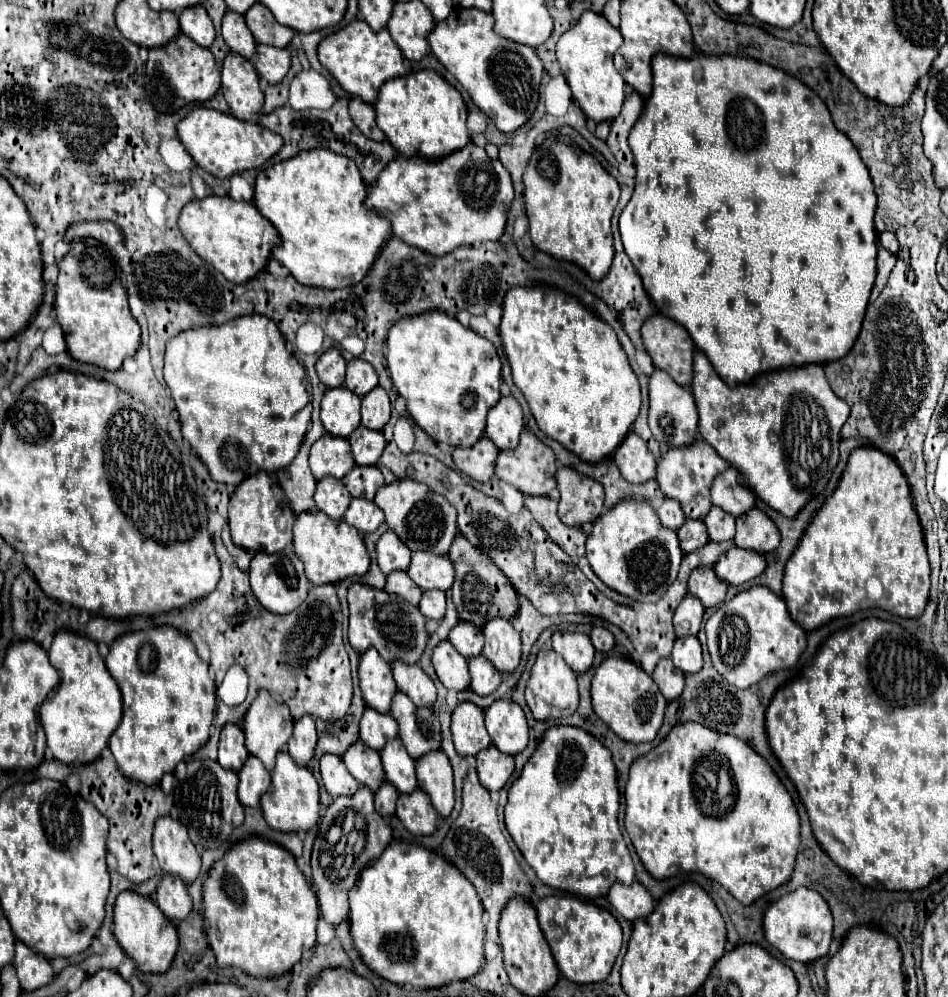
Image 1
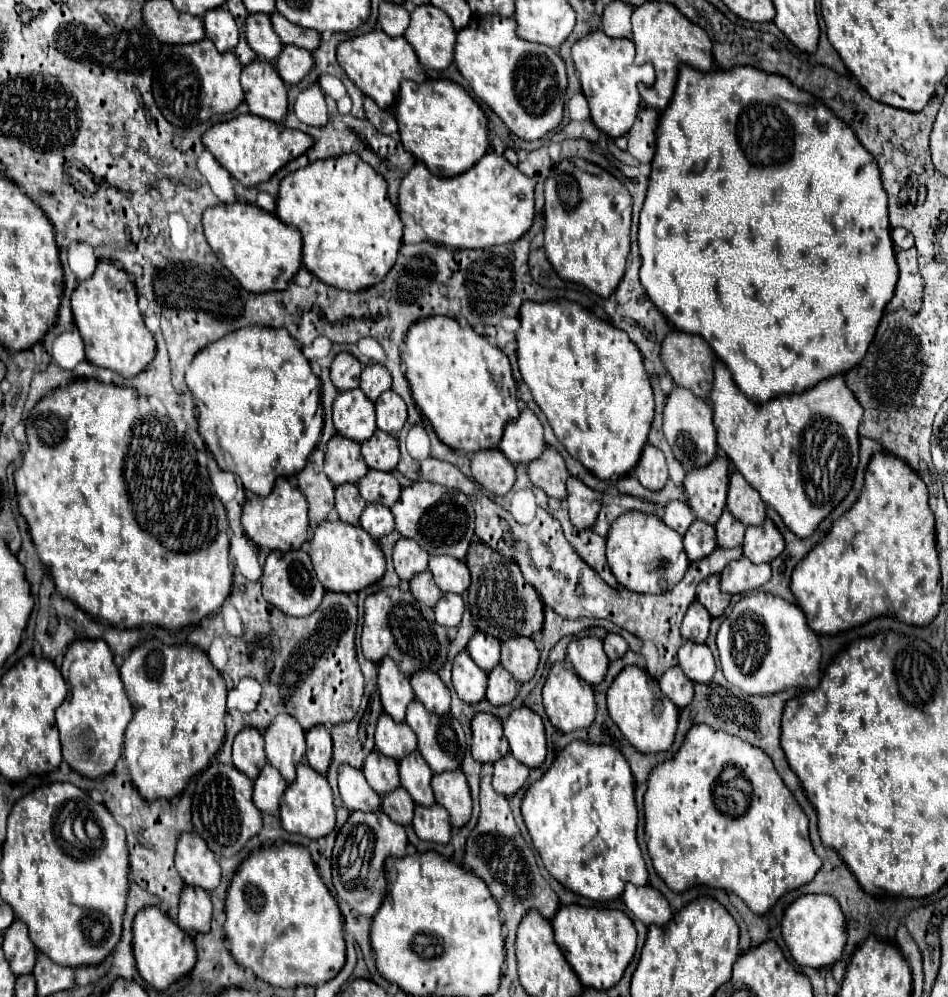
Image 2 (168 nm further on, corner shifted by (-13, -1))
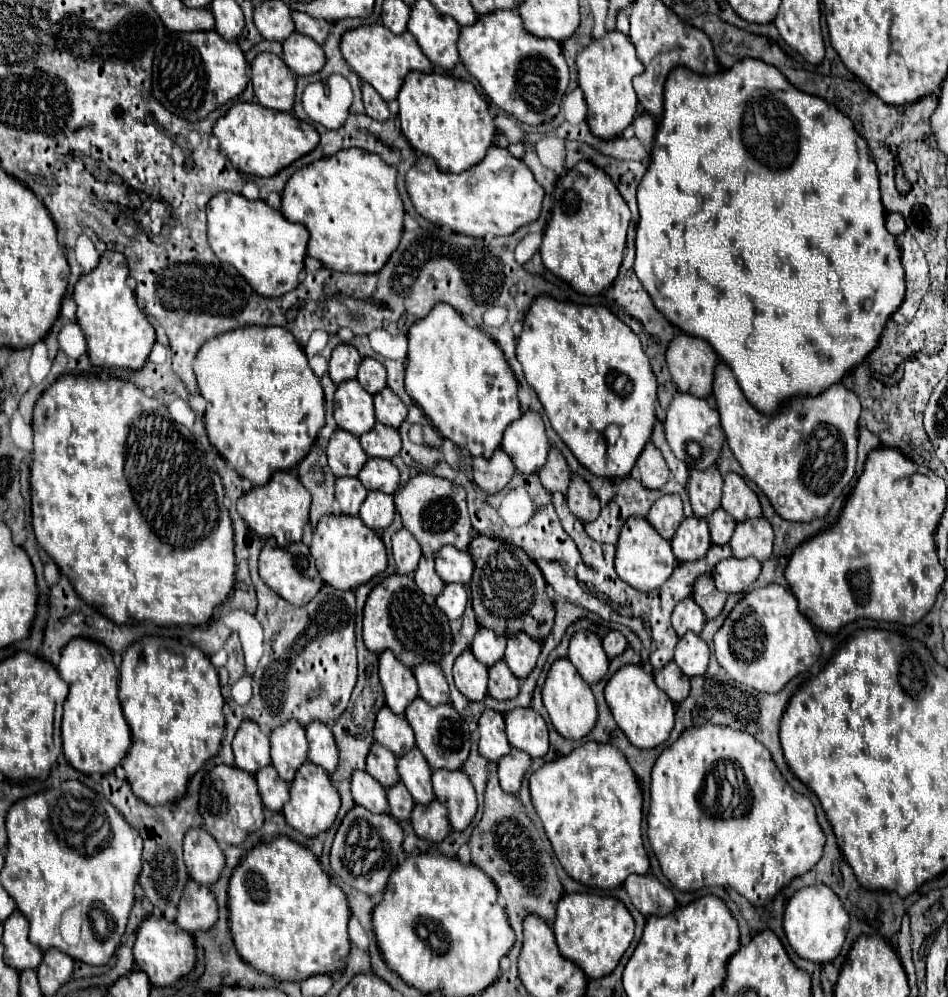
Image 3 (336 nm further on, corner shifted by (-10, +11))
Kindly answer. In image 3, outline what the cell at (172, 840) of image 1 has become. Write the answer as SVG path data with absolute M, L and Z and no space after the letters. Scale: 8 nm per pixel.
M190 828L184 834L184 862L192 880L214 884L224 870L224 852L220 844L202 828Z

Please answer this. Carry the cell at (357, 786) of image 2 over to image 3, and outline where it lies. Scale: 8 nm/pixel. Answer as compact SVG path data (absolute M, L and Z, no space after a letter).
M354 770L354 776L350 780L352 798L356 804L364 806L366 810L374 814L382 814L388 810L386 802L386 790L364 770Z

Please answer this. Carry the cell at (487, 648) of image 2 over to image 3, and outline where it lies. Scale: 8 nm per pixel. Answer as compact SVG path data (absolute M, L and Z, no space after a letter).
M480 628L470 646L474 656L486 666L492 666L494 662L502 660L504 648L506 648L506 636L500 636L490 628Z

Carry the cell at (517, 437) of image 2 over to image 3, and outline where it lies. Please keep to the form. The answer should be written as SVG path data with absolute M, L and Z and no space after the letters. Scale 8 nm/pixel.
M524 410L522 416L504 430L502 448L512 458L516 470L524 474L538 472L546 462L550 448L540 414L534 410Z

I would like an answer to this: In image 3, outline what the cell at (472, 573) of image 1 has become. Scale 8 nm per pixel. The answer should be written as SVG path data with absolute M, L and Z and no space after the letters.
M476 536L468 546L468 554L474 558L476 566L470 582L470 594L478 624L496 630L496 634L502 636L526 632L532 638L544 640L552 630L554 604L546 596L546 580L542 572L528 554L488 536Z

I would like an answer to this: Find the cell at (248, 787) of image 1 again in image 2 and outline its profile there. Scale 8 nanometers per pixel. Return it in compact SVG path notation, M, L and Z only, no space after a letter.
M265 764L259 778L255 780L255 792L253 792L253 804L267 814L279 814L279 802L287 788L287 782L277 774L277 770L271 764Z

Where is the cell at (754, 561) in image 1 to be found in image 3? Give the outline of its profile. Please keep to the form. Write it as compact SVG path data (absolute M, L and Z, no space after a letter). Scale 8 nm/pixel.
M724 558L712 572L716 588L724 594L748 590L760 576L760 562L756 558Z

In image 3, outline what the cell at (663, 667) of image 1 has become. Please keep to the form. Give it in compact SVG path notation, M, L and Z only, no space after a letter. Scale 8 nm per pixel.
M668 662L662 670L654 672L654 680L658 688L664 690L676 704L682 702L690 692L690 680L686 678L686 674L682 674L682 670L678 670L674 662Z

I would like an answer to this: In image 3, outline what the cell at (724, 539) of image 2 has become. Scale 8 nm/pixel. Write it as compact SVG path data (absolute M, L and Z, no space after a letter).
M718 508L714 514L710 514L708 520L708 526L710 526L710 534L712 534L712 542L714 544L728 544L732 534L734 534L734 526L736 526L736 520L726 514L726 510Z

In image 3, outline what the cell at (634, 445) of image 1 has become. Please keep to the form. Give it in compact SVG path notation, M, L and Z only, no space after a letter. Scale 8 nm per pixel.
M652 442L646 444L636 466L640 470L640 480L646 488L662 488L668 482L670 470L668 470L660 450Z

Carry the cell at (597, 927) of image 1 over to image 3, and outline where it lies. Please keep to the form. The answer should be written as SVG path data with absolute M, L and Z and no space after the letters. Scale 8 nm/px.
M564 894L558 902L554 936L560 952L572 960L588 978L602 978L610 974L634 938L634 920L628 908L616 898L596 894Z

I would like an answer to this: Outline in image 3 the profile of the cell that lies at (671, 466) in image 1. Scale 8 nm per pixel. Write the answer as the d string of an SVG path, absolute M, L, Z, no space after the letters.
M712 466L710 470L690 470L688 494L696 516L706 518L716 508L720 508L722 486L724 486L724 478L716 466Z

